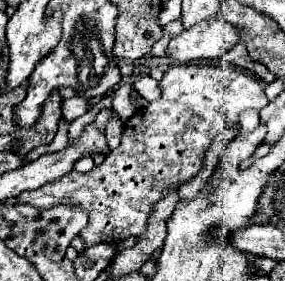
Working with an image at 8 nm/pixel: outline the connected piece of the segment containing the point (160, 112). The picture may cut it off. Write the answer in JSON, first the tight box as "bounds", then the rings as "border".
{"bounds":[16,65,268,247],"border":[[[172,65],[164,73],[164,77],[158,81],[162,87],[160,99],[148,103],[146,107],[136,109],[136,113],[124,123],[122,141],[120,145],[106,155],[102,165],[96,165],[88,173],[80,173],[72,169],[70,173],[62,175],[60,179],[42,185],[34,191],[26,191],[16,197],[18,203],[28,203],[38,209],[52,209],[56,205],[72,205],[80,207],[88,213],[88,225],[80,231],[82,241],[86,247],[96,243],[112,243],[114,239],[120,243],[128,239],[130,235],[140,237],[146,233],[148,217],[152,207],[170,191],[178,189],[184,183],[188,183],[192,177],[200,173],[204,167],[204,155],[210,149],[214,137],[228,129],[230,125],[238,125],[240,115],[246,109],[264,109],[268,105],[264,87],[258,79],[254,79],[250,73],[242,73],[240,69],[232,67],[218,67],[218,65]]]}

